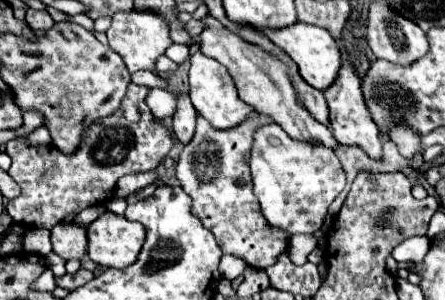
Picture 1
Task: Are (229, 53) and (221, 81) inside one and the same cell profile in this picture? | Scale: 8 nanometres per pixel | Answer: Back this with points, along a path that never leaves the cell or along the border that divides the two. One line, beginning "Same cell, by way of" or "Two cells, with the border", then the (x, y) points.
Two cells, with the border (199, 50), (201, 54), (214, 58), (227, 68), (229, 74), (233, 77), (239, 98), (242, 98), (249, 106), (252, 106), (255, 109), (255, 113)

